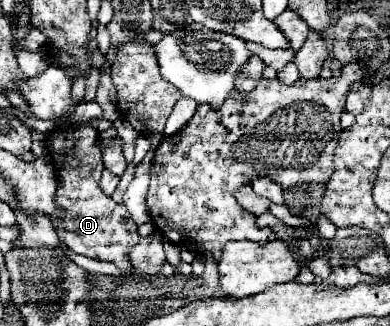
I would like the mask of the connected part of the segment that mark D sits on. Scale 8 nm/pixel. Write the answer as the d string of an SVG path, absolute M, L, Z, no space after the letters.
M68 123L64 127L56 127L46 139L46 149L50 161L54 163L54 173L58 175L58 191L54 201L62 207L64 217L52 219L54 229L60 235L60 241L78 255L112 261L118 269L130 271L132 265L128 261L128 251L140 241L138 227L130 219L130 213L122 203L114 203L101 191L99 182L102 171L102 151L100 151L100 135L88 123Z

